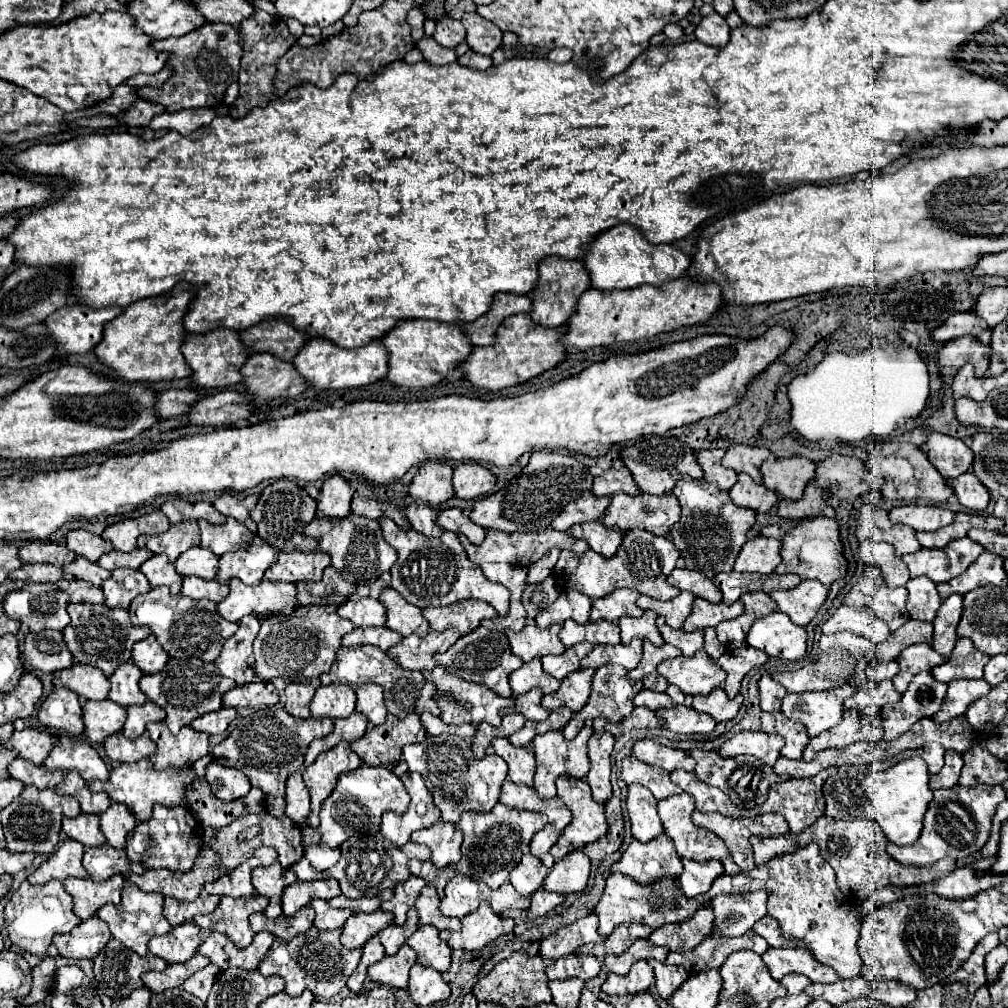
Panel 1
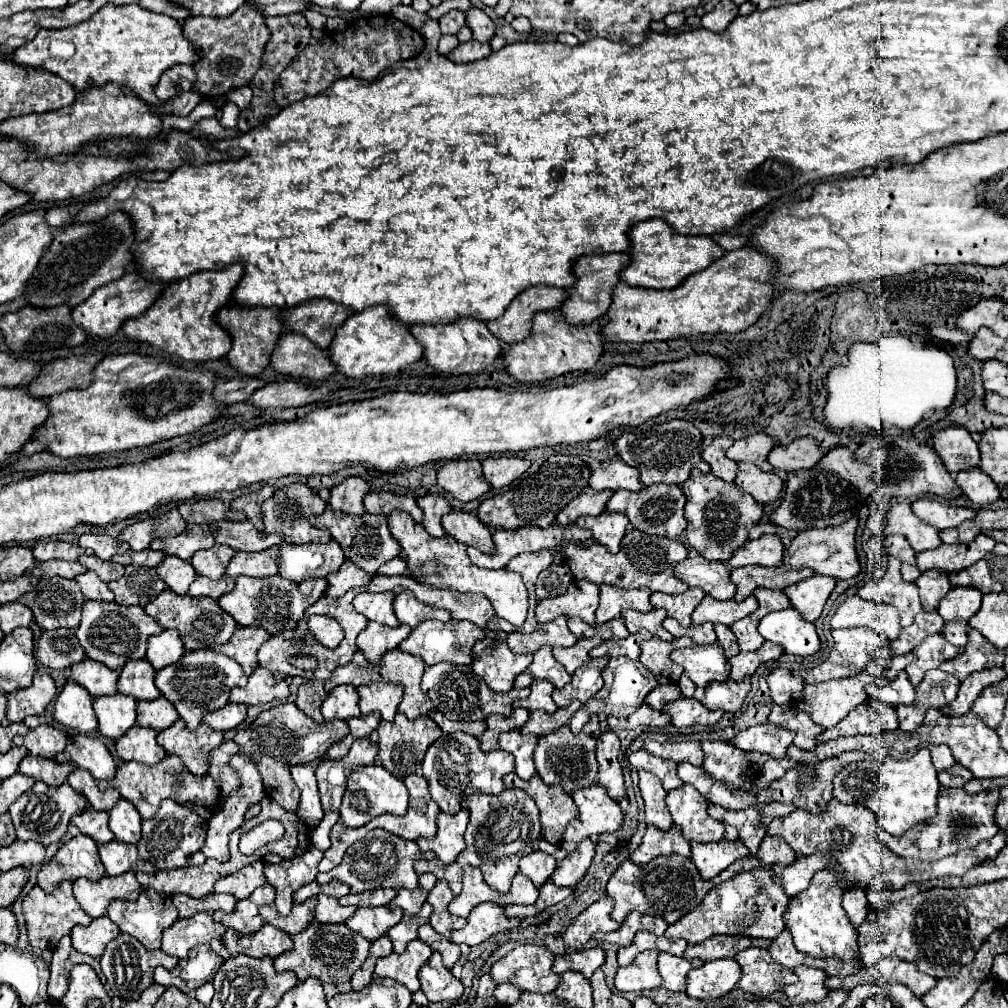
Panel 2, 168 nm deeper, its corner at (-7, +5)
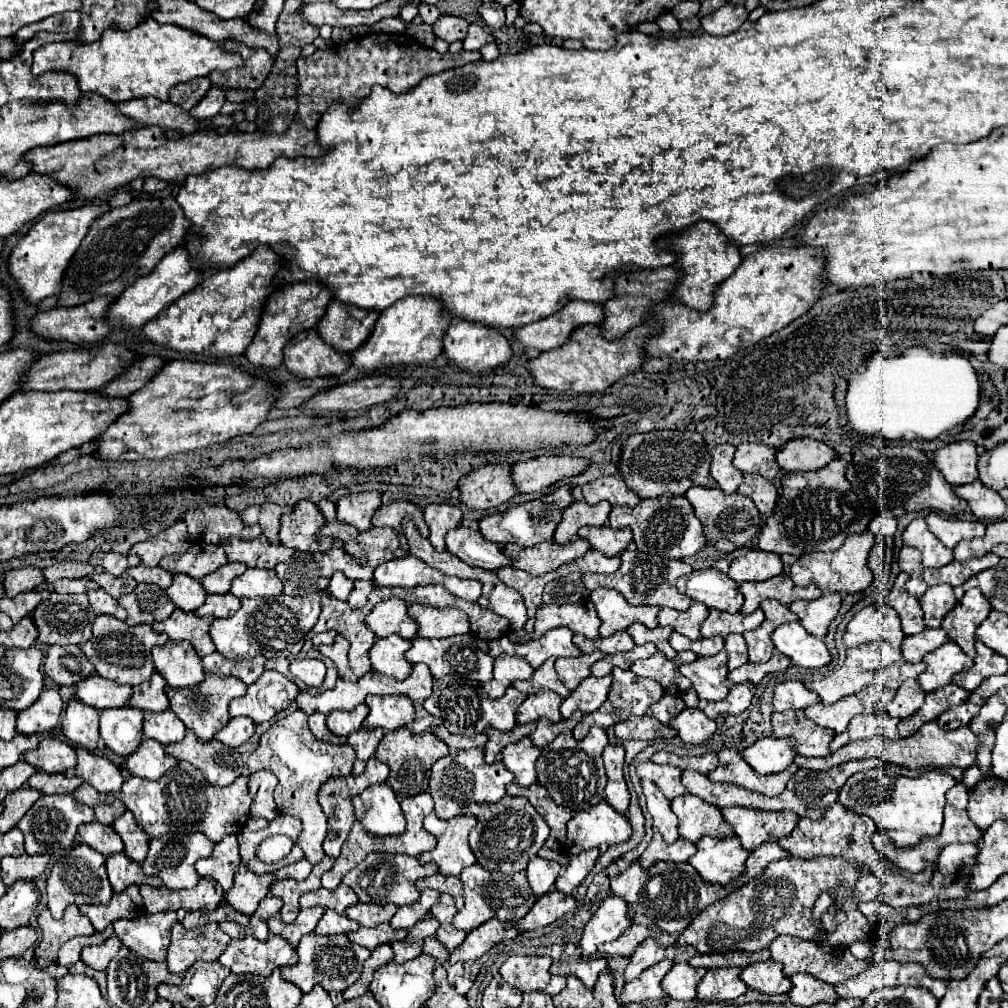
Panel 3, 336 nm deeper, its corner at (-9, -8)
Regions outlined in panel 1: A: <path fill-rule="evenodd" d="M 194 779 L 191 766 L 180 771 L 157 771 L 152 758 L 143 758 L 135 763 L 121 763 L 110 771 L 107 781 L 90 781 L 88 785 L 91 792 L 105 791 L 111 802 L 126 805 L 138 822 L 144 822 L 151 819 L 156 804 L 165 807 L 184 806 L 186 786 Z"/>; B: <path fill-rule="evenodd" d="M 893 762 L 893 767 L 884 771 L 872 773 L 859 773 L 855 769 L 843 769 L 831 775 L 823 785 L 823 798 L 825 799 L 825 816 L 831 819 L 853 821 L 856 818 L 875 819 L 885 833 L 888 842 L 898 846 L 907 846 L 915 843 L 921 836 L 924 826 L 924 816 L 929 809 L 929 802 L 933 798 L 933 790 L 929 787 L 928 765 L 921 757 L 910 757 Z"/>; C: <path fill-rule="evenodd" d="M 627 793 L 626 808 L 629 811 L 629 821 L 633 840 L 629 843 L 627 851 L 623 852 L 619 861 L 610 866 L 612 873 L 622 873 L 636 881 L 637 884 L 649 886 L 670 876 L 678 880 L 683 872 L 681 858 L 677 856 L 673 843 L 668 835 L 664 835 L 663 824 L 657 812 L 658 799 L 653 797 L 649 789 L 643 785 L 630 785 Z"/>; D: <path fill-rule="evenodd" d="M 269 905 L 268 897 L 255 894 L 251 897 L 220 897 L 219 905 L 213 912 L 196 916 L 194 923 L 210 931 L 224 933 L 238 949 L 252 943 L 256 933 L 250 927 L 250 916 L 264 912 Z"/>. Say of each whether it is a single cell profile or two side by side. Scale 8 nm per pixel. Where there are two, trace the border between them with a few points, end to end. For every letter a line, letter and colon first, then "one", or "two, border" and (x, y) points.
A: one
B: one
C: two, border (663, 834), (658, 834), (646, 842), (633, 838)
D: one

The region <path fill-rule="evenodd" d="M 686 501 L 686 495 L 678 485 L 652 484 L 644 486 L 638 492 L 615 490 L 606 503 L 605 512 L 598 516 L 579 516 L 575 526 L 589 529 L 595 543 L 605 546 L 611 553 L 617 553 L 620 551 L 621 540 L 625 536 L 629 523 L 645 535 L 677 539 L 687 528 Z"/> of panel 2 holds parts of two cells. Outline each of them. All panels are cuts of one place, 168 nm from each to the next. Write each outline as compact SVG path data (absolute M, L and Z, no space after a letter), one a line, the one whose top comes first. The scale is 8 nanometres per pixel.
M662 483L644 486L638 492L615 490L606 503L605 511L625 514L637 531L650 536L677 539L687 528L685 517L686 495L678 485Z
M605 511L598 516L579 516L575 526L589 529L595 543L605 546L611 553L617 553L629 526L629 518L625 514Z

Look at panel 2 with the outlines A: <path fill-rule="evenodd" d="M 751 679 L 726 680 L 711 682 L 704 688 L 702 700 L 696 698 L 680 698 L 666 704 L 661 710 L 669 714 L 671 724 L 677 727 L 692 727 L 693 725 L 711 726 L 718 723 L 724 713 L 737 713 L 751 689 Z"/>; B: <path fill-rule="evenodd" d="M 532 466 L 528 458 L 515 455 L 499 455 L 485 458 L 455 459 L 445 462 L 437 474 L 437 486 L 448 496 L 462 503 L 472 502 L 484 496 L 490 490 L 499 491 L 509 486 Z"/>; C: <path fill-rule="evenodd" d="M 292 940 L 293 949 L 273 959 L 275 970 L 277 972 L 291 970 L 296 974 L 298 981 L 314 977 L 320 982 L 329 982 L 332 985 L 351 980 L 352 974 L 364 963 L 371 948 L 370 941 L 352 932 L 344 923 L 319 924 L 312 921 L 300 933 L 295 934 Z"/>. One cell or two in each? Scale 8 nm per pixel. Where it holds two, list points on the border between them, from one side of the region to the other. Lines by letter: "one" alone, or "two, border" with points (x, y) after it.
A: two, border (698, 701), (709, 709), (721, 709), (724, 712)
B: two, border (481, 458), (482, 473), (492, 489)
C: one

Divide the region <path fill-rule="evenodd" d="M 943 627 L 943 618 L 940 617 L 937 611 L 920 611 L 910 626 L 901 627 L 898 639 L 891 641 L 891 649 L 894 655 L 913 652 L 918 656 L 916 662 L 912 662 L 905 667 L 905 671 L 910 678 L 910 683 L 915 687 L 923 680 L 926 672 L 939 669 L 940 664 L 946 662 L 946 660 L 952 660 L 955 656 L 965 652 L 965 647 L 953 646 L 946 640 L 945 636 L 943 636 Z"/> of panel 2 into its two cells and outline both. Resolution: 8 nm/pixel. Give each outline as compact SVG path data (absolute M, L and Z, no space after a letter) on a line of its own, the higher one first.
M920 611L910 626L901 627L898 639L891 641L892 653L901 655L913 652L927 636L943 633L943 627L943 618L937 611Z
M943 633L927 636L919 646L914 648L913 653L918 656L916 662L905 667L910 683L916 687L923 680L926 672L939 669L940 664L952 660L963 652L965 647L953 646Z

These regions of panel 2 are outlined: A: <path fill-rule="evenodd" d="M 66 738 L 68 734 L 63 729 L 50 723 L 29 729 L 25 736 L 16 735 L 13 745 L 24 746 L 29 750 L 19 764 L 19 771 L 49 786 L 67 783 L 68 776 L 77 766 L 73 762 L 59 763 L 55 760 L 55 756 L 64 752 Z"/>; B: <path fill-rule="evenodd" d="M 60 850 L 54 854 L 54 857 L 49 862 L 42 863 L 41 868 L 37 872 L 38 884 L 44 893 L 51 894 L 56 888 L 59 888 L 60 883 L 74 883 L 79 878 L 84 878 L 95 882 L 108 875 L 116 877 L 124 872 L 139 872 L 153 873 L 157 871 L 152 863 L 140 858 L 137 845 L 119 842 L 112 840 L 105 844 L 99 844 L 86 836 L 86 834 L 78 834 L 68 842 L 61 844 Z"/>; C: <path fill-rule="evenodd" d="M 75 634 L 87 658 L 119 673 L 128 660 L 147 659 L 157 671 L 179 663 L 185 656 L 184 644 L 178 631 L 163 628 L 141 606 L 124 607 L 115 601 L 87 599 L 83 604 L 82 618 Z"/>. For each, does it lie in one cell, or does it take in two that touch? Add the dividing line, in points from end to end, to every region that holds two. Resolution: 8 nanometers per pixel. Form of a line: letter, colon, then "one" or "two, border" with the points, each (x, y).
A: two, border (28, 753), (42, 758), (54, 759)
B: two, border (97, 845), (97, 854), (106, 874)
C: two, border (164, 628), (161, 632), (153, 634), (147, 640), (145, 658)

